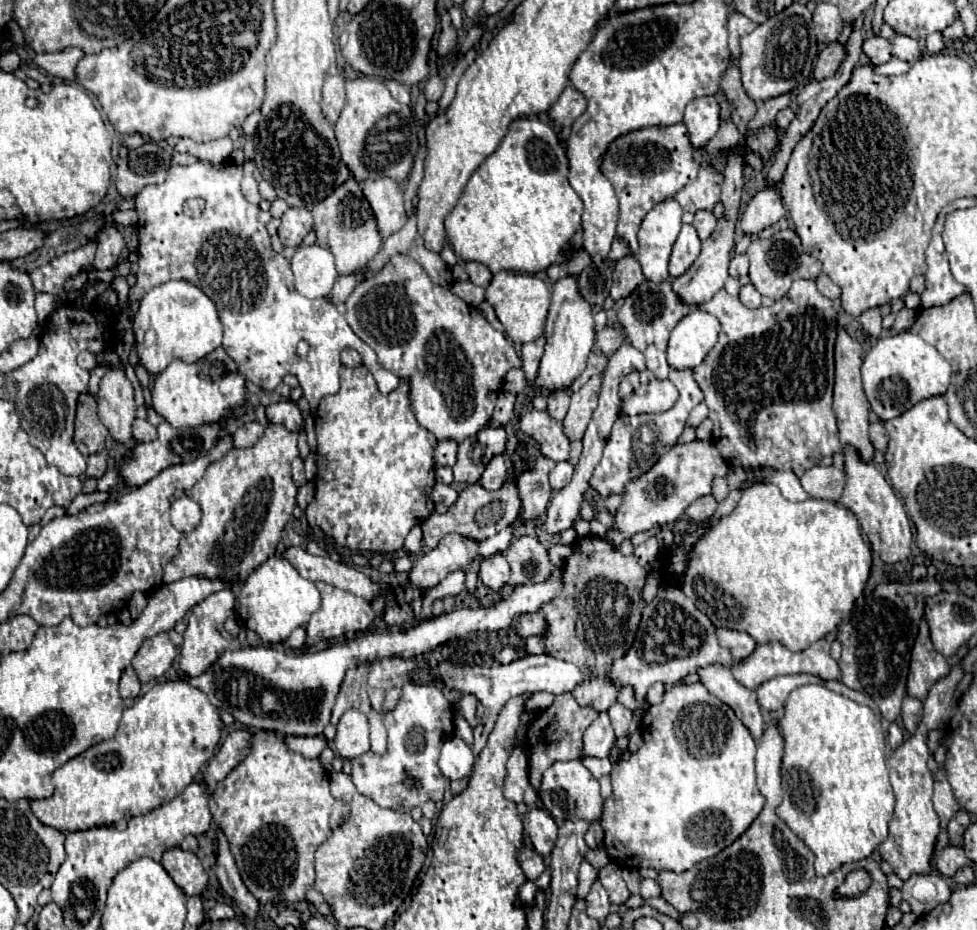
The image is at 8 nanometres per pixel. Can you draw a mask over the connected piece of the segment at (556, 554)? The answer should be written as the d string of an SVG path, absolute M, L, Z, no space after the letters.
M554 544L550 550L550 560L552 560L552 564L554 566L560 566L572 552L574 552L574 548L572 546L562 546L562 544Z

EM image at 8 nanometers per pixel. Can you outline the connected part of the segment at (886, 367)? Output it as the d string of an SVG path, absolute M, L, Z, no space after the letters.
M900 332L894 336L880 338L862 360L862 384L866 398L880 420L890 420L924 398L942 396L950 384L952 366L950 362L920 336L912 332Z

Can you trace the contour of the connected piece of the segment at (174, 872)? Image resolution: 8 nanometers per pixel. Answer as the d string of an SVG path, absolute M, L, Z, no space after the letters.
M180 848L166 850L162 866L186 896L200 896L208 886L208 874L192 852Z

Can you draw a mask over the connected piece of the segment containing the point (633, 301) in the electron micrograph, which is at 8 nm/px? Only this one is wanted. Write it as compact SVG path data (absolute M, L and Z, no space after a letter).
M644 280L622 304L622 308L618 310L618 322L622 324L628 342L638 348L640 352L646 350L646 346L654 344L658 350L666 350L666 342L670 332L674 330L674 326L692 310L690 304L684 304L680 300L680 296L672 290L672 282L664 280L660 284Z

